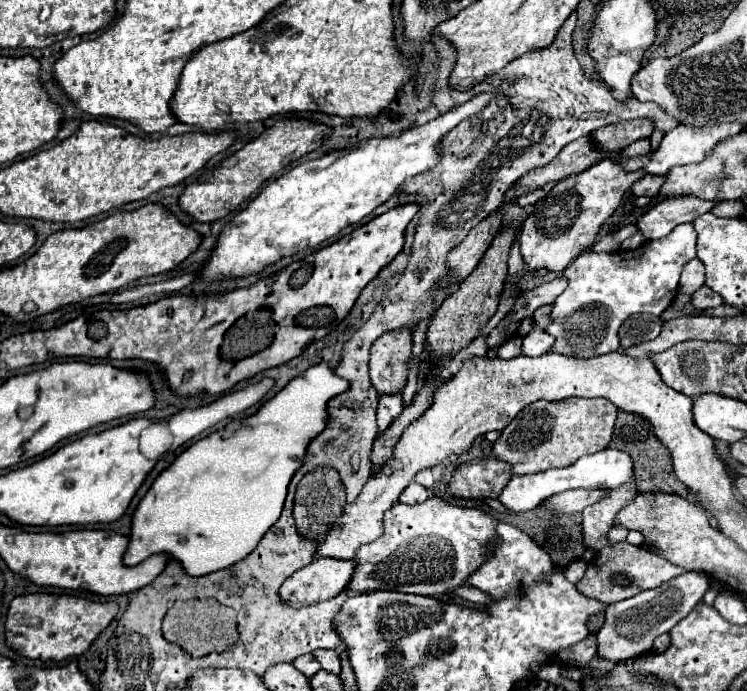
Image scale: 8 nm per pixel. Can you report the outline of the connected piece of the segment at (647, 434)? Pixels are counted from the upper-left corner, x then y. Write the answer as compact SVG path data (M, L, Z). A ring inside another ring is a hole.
M620 410L610 448L616 448L616 450L622 450L622 452L630 454L630 458L634 462L634 468L638 468L636 470L638 492L670 492L670 494L678 494L682 498L688 496L688 488L674 476L672 458L670 458L668 448L658 442L658 438L652 432L652 426L648 424L646 418Z

